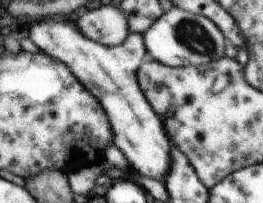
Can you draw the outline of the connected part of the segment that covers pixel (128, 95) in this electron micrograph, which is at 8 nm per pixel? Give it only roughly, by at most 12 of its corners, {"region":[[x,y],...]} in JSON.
{"region":[[48,17],[28,38],[104,105],[131,170],[164,182],[173,147],[137,79],[144,36],[106,46]]}

